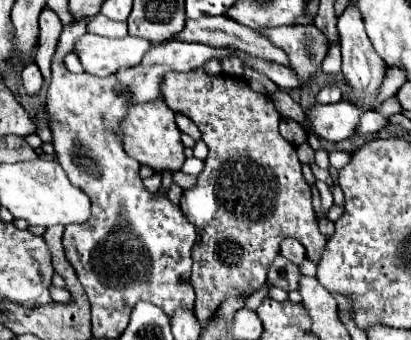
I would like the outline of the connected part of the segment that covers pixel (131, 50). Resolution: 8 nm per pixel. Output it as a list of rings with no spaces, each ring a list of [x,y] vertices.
[[[85,34],[75,42],[75,52],[83,64],[83,70],[93,76],[111,76],[121,68],[133,68],[141,64],[151,42],[139,36],[125,36],[121,40]]]

